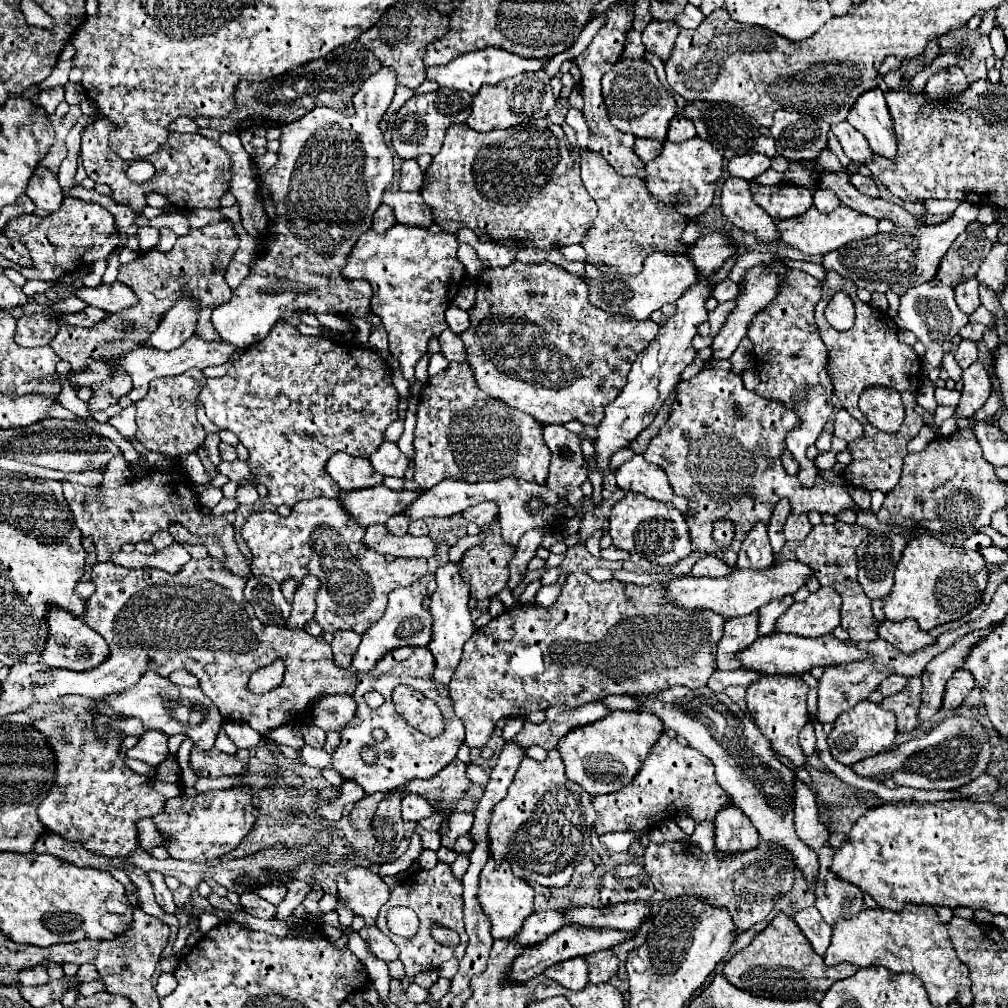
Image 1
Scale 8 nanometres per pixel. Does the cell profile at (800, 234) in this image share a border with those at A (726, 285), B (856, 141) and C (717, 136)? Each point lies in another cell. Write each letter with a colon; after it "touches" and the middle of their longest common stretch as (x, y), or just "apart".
A: apart
B: apart
C: apart

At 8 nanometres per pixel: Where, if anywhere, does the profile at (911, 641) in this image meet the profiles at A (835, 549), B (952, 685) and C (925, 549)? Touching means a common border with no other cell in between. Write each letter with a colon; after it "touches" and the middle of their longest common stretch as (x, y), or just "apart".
A: touches (877, 630)
B: apart
C: touches (911, 619)

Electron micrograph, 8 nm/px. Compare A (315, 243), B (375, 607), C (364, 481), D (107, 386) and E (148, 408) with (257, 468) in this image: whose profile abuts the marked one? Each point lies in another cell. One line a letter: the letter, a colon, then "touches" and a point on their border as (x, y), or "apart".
A: touches (266, 335)
B: touches (316, 497)
C: touches (330, 475)
D: apart
E: touches (202, 389)

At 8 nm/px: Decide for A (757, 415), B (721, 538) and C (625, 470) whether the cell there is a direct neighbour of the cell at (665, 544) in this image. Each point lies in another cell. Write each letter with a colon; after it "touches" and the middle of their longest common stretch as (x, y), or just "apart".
A: touches (688, 528)
B: apart
C: touches (653, 498)

